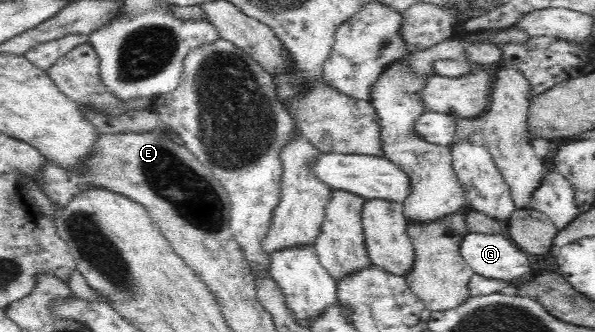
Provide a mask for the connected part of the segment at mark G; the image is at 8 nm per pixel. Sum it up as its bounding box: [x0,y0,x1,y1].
[459,232,533,284]

